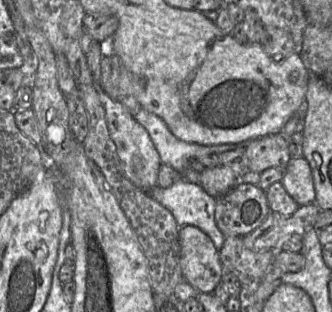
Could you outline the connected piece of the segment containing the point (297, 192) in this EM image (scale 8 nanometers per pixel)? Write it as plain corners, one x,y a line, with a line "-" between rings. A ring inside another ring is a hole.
304,157
289,161
281,182
299,206
315,202
316,190
312,169

